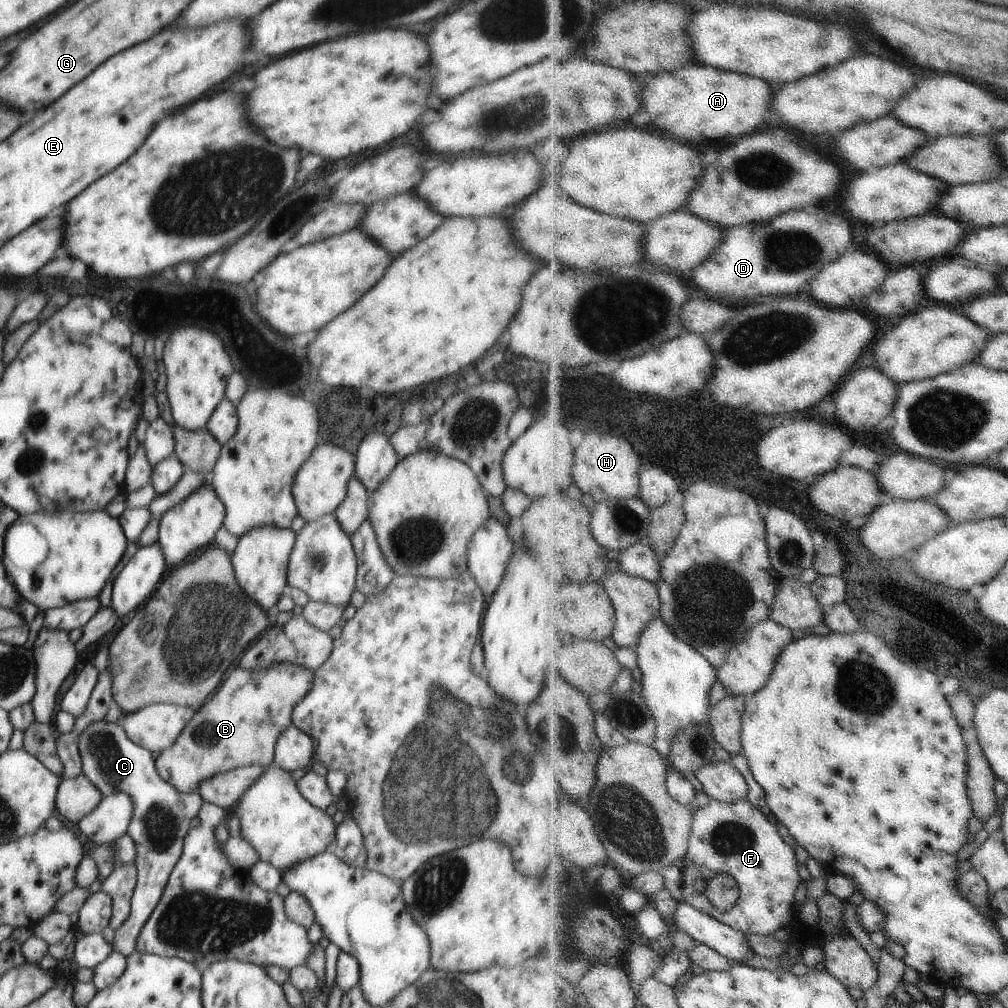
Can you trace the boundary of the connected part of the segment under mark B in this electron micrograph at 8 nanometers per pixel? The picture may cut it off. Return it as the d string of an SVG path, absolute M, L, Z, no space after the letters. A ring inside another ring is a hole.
M276 663L264 670L234 668L232 674L222 682L220 690L197 709L195 715L184 725L173 746L156 756L158 774L180 792L197 791L200 781L240 767L257 766L266 768L274 762L278 737L293 724L292 711L304 700L312 688L315 674L296 663Z

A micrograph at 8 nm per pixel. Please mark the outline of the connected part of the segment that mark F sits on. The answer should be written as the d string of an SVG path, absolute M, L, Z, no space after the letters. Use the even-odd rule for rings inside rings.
M748 799L735 803L711 800L708 805L694 812L695 826L692 831L691 848L681 862L685 878L683 898L686 902L745 933L770 936L782 929L794 933L801 929L803 924L799 918L801 907L796 904L798 888L804 882L800 874L800 858L794 846L790 846L780 834L778 825L770 822L770 818ZM719 875L731 875L741 886L739 903L727 911L716 906L708 894L711 882Z

